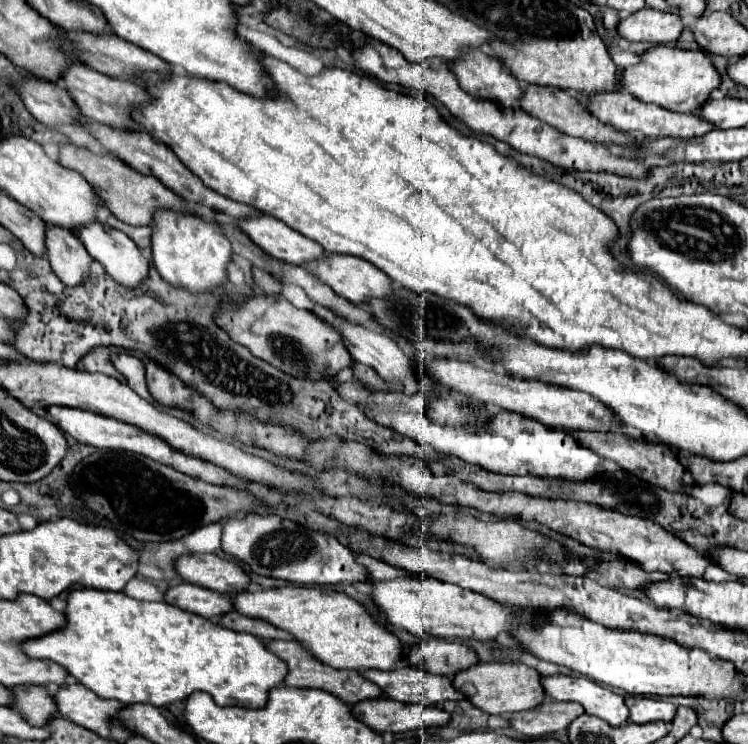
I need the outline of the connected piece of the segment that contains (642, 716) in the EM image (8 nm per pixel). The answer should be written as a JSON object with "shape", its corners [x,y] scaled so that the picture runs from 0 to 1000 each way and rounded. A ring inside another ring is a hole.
{"shape":[[[840,935],[837,949],[842,952],[842,968],[850,973],[866,973],[877,968],[896,970],[904,954],[904,949],[896,944],[877,941],[877,938],[861,938],[861,935],[853,935],[853,941],[848,935]]]}

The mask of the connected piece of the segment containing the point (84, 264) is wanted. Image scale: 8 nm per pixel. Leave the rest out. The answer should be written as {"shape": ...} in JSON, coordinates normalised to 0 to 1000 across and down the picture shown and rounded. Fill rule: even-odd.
{"shape":[[[61,301],[61,347],[72,368],[88,384],[104,384],[120,371],[120,352],[115,333],[104,328],[104,320],[91,306]]]}

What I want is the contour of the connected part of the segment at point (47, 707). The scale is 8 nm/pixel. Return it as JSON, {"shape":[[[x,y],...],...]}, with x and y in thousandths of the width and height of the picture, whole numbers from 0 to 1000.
{"shape":[[[21,922],[16,930],[21,935],[19,954],[27,954],[40,973],[61,976],[78,957],[72,935],[56,922]]]}

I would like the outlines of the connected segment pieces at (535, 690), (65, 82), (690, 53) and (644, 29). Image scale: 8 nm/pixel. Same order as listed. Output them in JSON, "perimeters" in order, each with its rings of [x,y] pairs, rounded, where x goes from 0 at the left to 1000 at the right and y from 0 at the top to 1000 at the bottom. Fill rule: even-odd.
{"perimeters":[[[[642,890],[607,911],[607,925],[615,927],[634,949],[652,960],[687,960],[698,954],[711,954],[722,949],[730,930],[722,919],[722,906],[703,892],[668,892],[668,890]]],[[[99,83],[83,97],[83,116],[104,142],[104,148],[126,164],[147,167],[152,172],[174,175],[174,148],[179,142],[187,142],[193,134],[198,134],[198,126],[190,116],[174,110],[174,108],[152,108],[150,102],[136,102],[134,97],[115,91],[115,86]]],[[[877,62],[858,73],[853,89],[832,94],[832,121],[842,124],[858,137],[885,142],[898,151],[925,153],[936,148],[939,140],[949,132],[949,124],[963,116],[963,99],[955,91],[952,81],[939,67],[909,67],[904,62]]],[[[858,11],[842,24],[834,24],[826,35],[826,43],[832,51],[845,56],[896,59],[909,51],[909,46],[914,43],[914,32],[906,19]]]]}

